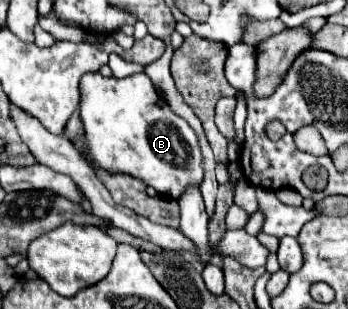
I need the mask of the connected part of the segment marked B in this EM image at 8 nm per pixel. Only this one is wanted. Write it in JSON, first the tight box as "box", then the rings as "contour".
{"box":[79,73,201,199],"contour":[[[85,73],[81,77],[81,105],[79,105],[81,121],[87,131],[89,157],[99,167],[113,173],[127,173],[143,179],[149,187],[155,187],[157,193],[177,199],[181,191],[189,183],[201,183],[201,153],[197,145],[197,137],[185,119],[177,117],[167,101],[157,93],[151,79],[145,73],[135,73],[123,79],[103,77],[101,73]]]}

